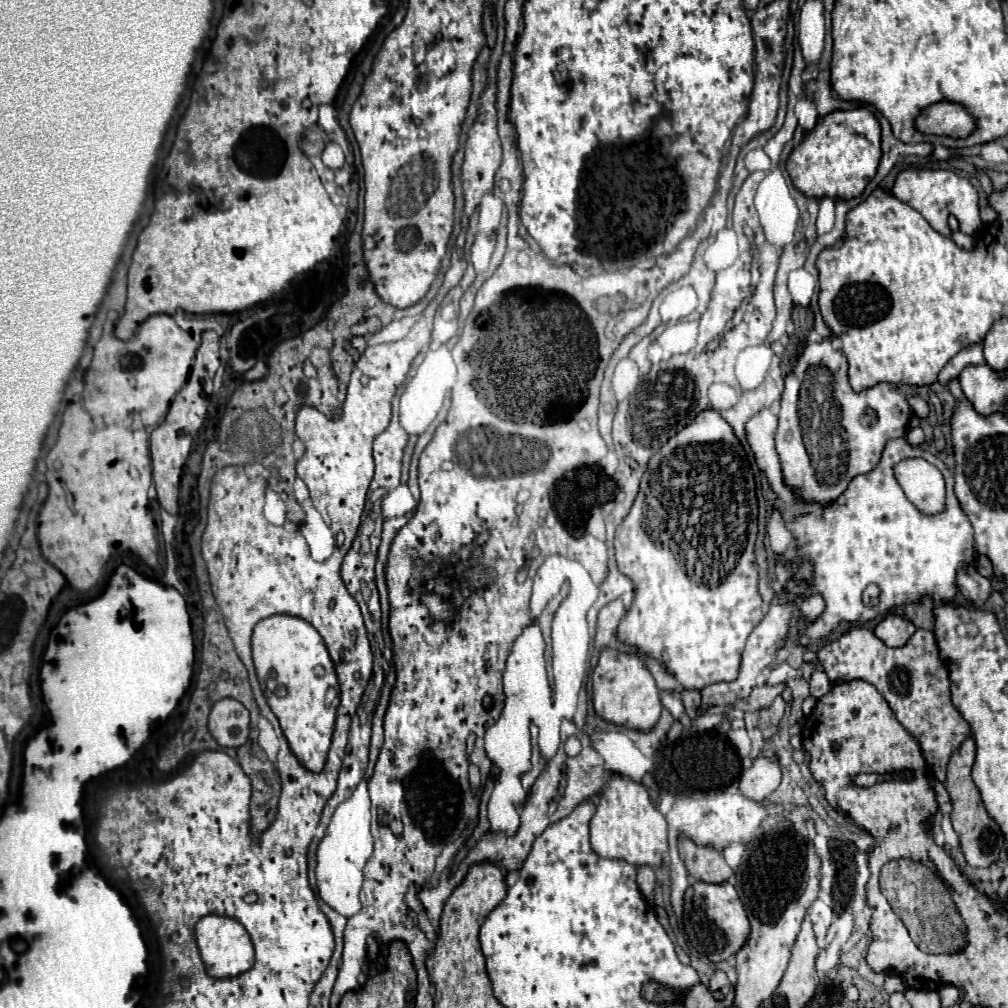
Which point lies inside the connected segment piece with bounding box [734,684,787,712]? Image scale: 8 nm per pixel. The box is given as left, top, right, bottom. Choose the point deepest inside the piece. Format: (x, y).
(762, 696)

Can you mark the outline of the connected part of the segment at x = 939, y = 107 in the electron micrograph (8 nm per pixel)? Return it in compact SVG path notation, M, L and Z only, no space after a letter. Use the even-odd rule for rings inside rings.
M938 102L928 106L916 118L916 128L924 134L962 138L962 136L968 136L976 128L976 122L960 104Z

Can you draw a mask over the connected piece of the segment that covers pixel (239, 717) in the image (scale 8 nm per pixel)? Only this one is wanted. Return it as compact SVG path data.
M222 698L212 706L208 728L220 746L242 746L250 734L248 710L234 698Z

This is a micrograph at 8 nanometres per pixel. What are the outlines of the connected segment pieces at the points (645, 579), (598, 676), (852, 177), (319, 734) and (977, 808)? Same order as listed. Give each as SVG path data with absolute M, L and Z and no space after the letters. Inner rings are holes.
M704 410L702 414L696 416L696 420L692 424L688 424L684 430L680 430L676 436L672 436L668 440L668 444L664 448L660 448L652 456L652 460L648 464L648 470L646 470L646 474L642 478L638 498L636 498L630 514L616 528L616 538L614 538L616 562L618 562L620 572L634 582L634 592L636 592L636 598L634 598L630 610L626 612L626 616L622 618L622 622L618 626L618 640L622 644L636 646L640 652L644 652L644 654L656 658L658 662L662 662L666 666L666 670L686 690L692 690L692 688L694 690L702 690L702 688L706 688L706 686L710 686L714 682L730 682L730 680L734 680L736 674L738 674L738 666L740 666L740 658L742 658L742 652L744 652L744 644L746 644L750 632L764 618L762 598L758 594L758 570L756 570L756 562L754 562L754 542L756 542L756 532L758 532L758 522L756 522L756 518L758 518L758 500L756 500L754 488L756 486L754 486L752 468L750 468L750 464L746 460L746 454L744 454L738 438L732 434L732 428L728 426L728 422L718 412Z
M612 648L602 650L598 666L592 674L592 702L594 702L596 714L606 722L612 722L630 730L640 730L640 732L652 730L662 710L658 686L652 674L648 674L646 664L638 656L624 654Z
M854 108L854 110L838 110L820 118L816 128L810 134L806 134L804 142L792 150L786 168L792 178L792 184L804 196L816 200L824 196L832 200L850 200L850 198L858 198L864 192L866 184L876 174L878 162L880 162L880 124L868 108Z
M270 616L264 618L256 624L254 634L252 634L252 656L254 656L254 666L256 666L256 674L258 680L264 682L264 692L268 698L268 704L272 708L272 712L276 714L276 718L280 720L282 732L288 738L288 744L292 748L292 752L296 754L296 758L302 762L304 768L308 768L310 772L320 772L324 768L326 756L328 756L328 748L330 748L330 738L334 732L334 722L336 722L336 710L326 710L326 690L338 684L336 678L336 670L334 670L334 662L326 650L326 644L322 640L322 636L318 634L318 630L296 616ZM322 664L326 668L324 676L316 676L314 674L314 666ZM282 686L286 690L284 696L276 694L276 688Z
M966 738L958 752L948 762L948 778L946 778L946 790L952 800L952 826L960 836L960 846L966 856L966 862L976 868L986 868L992 862L998 860L1000 850L1004 848L1004 836L1000 832L1000 826L992 822L992 818L986 814L986 808L982 804L980 792L972 780L972 764L976 758L976 746L972 738Z

